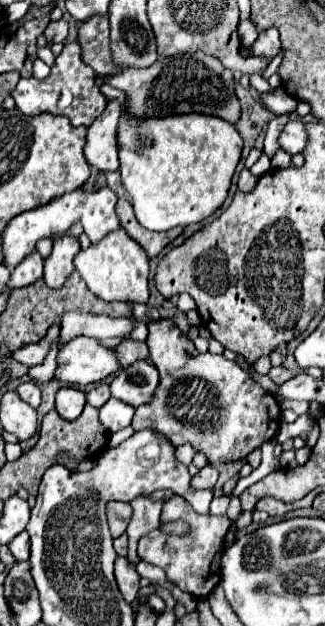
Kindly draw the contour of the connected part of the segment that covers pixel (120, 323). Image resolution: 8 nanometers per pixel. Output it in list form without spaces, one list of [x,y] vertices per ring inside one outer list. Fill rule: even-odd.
[[[82,310],[69,311],[61,321],[58,350],[68,341],[79,336],[96,339],[128,338],[136,322],[136,319],[132,318],[110,318],[105,315],[92,315]]]

